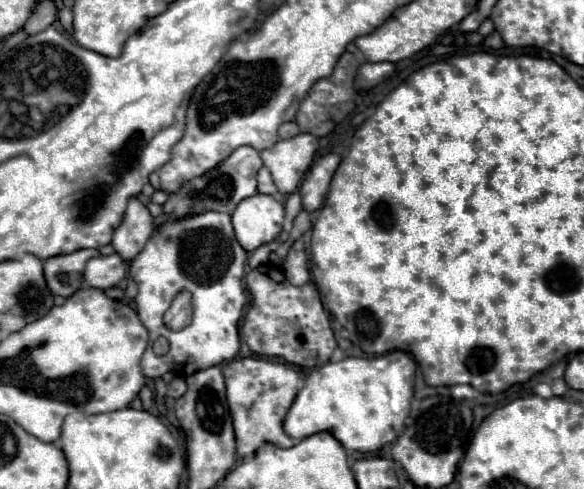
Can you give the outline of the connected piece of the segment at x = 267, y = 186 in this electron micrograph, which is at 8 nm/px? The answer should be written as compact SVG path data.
M261 168L257 172L257 190L261 194L277 194L277 188L275 188L273 178L271 178L271 174L269 174L267 168Z

